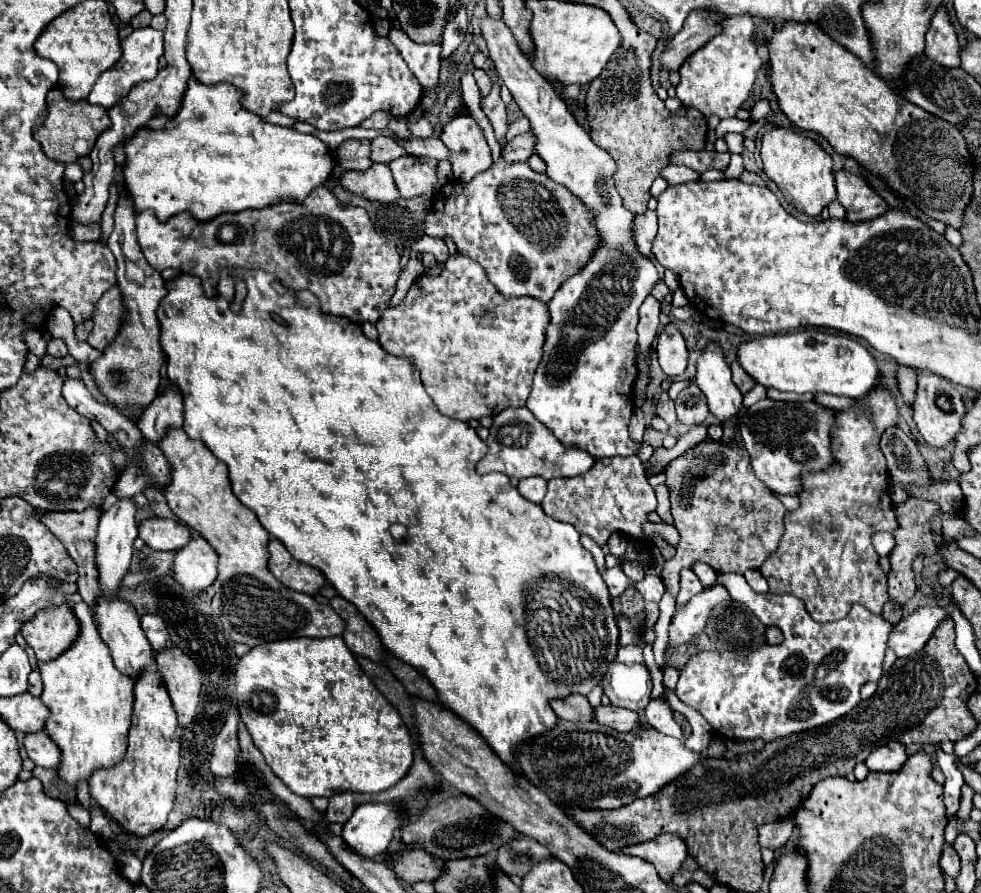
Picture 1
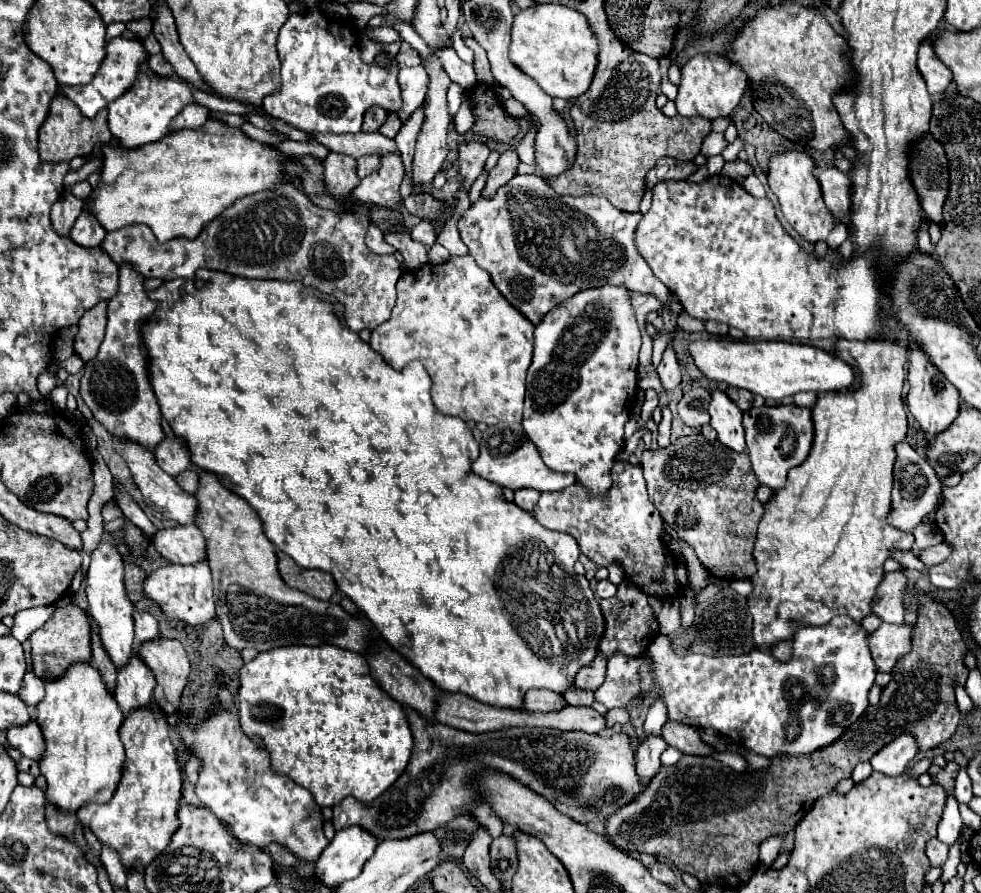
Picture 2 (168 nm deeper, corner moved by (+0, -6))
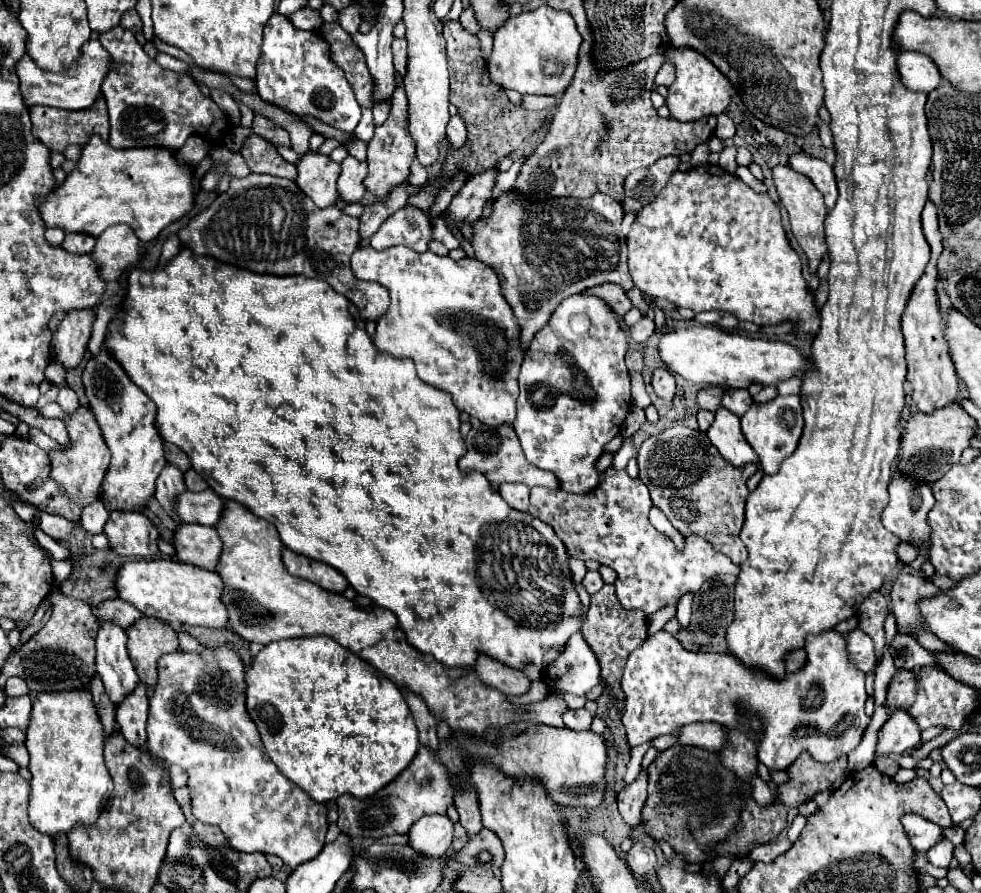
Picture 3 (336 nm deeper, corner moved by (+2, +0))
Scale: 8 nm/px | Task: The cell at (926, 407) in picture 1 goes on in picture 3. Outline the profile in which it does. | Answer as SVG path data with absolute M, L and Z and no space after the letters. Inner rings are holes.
M928 200L922 212L922 228L924 236L930 244L932 258L918 280L918 284L912 290L912 296L908 300L908 306L902 316L902 332L904 332L904 344L906 344L906 360L908 360L908 376L906 380L912 386L912 400L918 404L918 410L924 414L932 414L934 410L944 408L950 404L956 394L958 394L958 376L952 364L952 358L948 354L948 344L944 342L944 332L942 332L942 314L938 310L938 298L936 298L936 260L942 252L942 238L938 232L938 218L936 218L936 208Z

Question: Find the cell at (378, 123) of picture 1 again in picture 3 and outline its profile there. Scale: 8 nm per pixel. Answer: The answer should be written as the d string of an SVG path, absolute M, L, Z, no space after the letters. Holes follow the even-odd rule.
M328 22L322 26L322 30L322 36L330 44L332 60L346 72L358 104L362 108L372 108L372 76L368 74L362 50L352 42L352 36L338 22Z

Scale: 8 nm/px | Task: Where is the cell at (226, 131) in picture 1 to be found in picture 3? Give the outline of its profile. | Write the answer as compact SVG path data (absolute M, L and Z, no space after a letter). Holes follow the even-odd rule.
M92 136L82 150L76 170L38 206L48 228L58 226L66 232L100 236L108 226L128 224L142 242L152 242L168 224L192 212L198 196L194 178L196 168L180 160L178 150L164 150L162 146L116 150L100 136Z

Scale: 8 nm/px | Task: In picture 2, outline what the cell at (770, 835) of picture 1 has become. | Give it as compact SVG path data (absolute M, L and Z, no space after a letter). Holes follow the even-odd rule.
M770 838L770 840L764 840L762 848L759 848L759 861L764 866L772 866L772 862L776 860L776 856L780 854L780 846L782 846L782 838Z

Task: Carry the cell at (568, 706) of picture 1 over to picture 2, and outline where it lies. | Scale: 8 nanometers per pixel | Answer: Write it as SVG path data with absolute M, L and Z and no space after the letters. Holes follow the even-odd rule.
M528 690L524 694L524 708L526 710L554 712L554 710L562 710L564 706L566 706L564 698L560 694L550 692L550 690Z

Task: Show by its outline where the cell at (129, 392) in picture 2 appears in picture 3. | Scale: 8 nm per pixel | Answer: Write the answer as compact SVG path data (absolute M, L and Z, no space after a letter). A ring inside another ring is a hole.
M102 346L100 354L90 358L84 372L82 372L82 382L84 382L84 390L86 390L86 398L90 404L92 414L96 416L100 428L102 428L102 436L112 452L112 460L110 460L110 468L104 476L102 482L102 502L108 510L134 510L140 512L146 502L154 496L156 490L156 478L160 474L160 470L166 464L164 458L164 448L162 448L162 438L160 432L154 426L154 418L156 418L156 406L154 402L124 374L124 368L120 366L120 362L116 362L110 354L108 348Z

